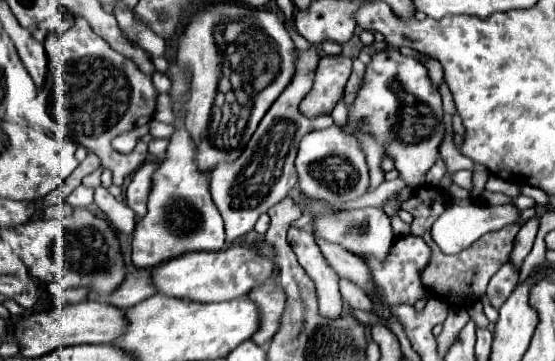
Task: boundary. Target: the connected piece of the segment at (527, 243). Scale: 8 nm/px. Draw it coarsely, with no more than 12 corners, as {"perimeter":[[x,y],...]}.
{"perimeter":[[529,219],[517,233],[511,261],[521,267],[539,231],[539,219]]}

